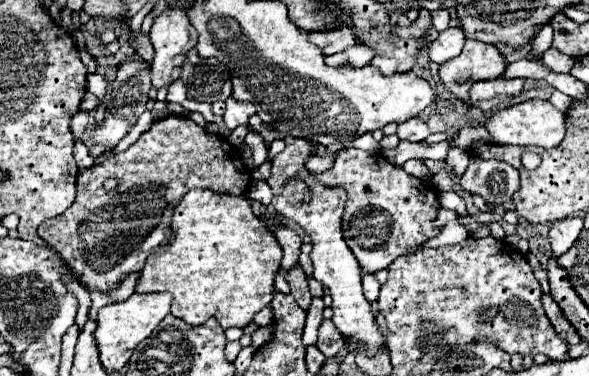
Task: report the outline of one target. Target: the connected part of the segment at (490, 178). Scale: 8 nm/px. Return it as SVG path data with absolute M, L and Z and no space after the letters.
M471 157L459 185L469 195L481 195L489 205L503 205L509 203L519 189L519 171L495 159L481 161Z

